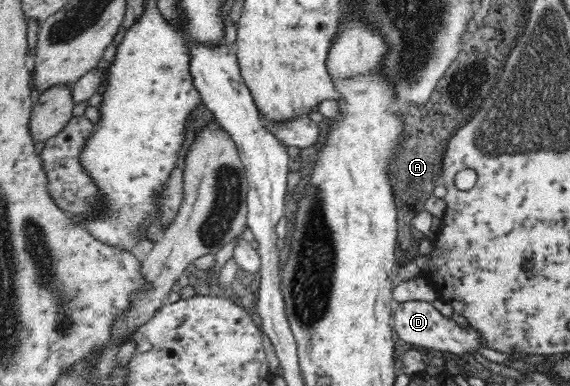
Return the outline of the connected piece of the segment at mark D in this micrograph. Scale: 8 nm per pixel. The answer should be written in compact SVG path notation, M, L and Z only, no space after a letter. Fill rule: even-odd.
M411 300L399 303L392 317L393 328L395 326L397 336L403 342L408 342L423 351L431 349L433 352L440 352L443 355L449 353L459 355L475 353L475 348L482 345L475 329L470 326L467 329L459 328L452 319L447 319L435 309L432 302Z

